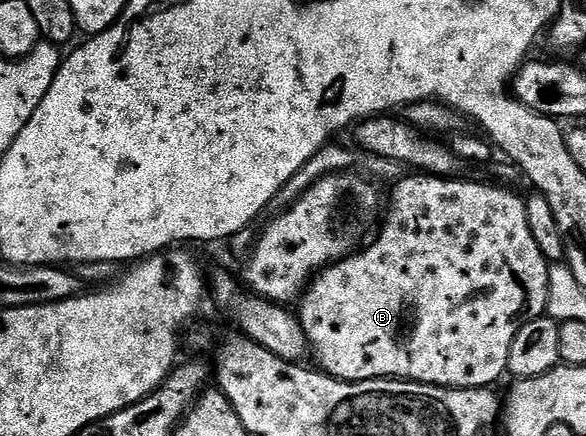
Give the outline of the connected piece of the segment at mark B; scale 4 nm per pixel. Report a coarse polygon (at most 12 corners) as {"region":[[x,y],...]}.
{"region":[[407,175],[296,318],[321,372],[485,389],[550,265],[526,202]]}

